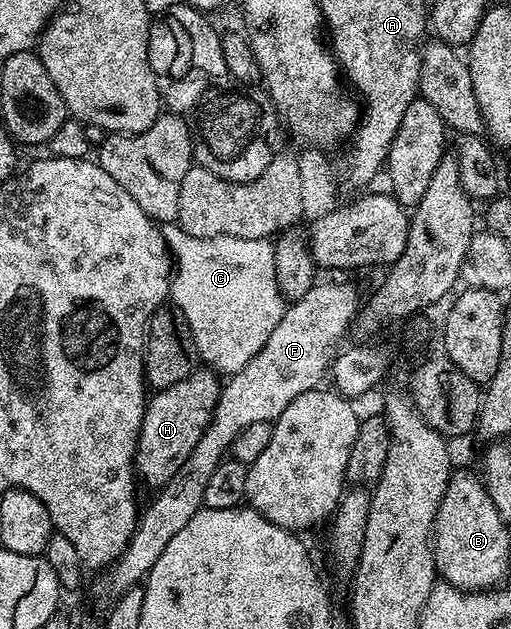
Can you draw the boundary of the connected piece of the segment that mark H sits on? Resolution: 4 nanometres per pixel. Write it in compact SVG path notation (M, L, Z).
M193 370L186 379L169 388L153 391L145 403L140 437L136 443L134 472L152 490L163 488L170 478L174 478L174 474L178 474L178 470L182 470L182 462L190 458L194 446L198 446L202 434L208 429L208 423L212 421L222 380L215 371L203 371Z

